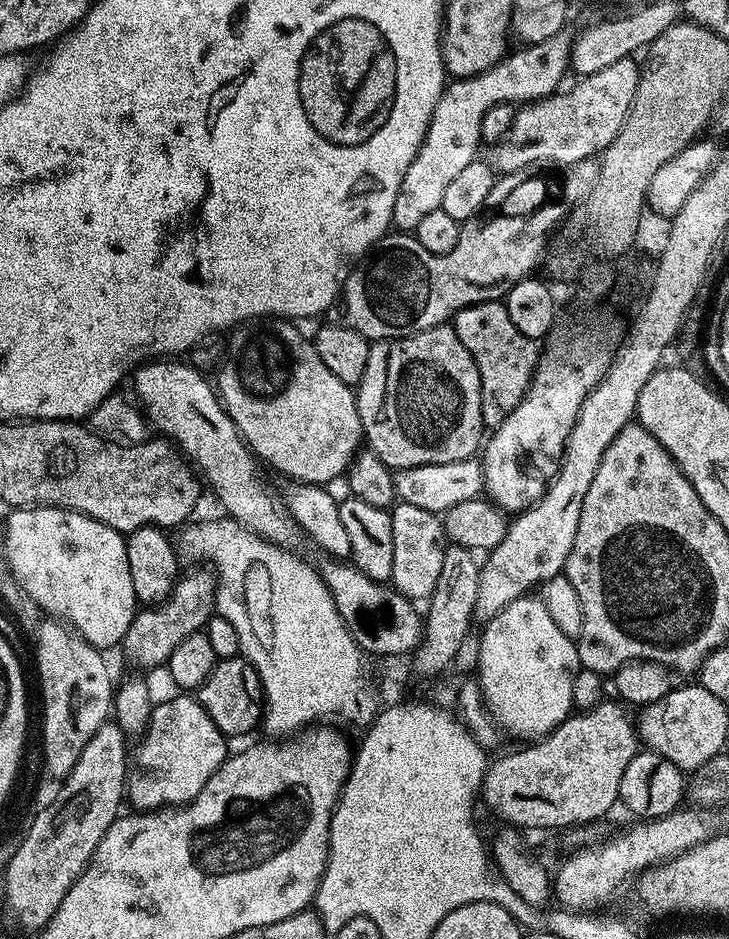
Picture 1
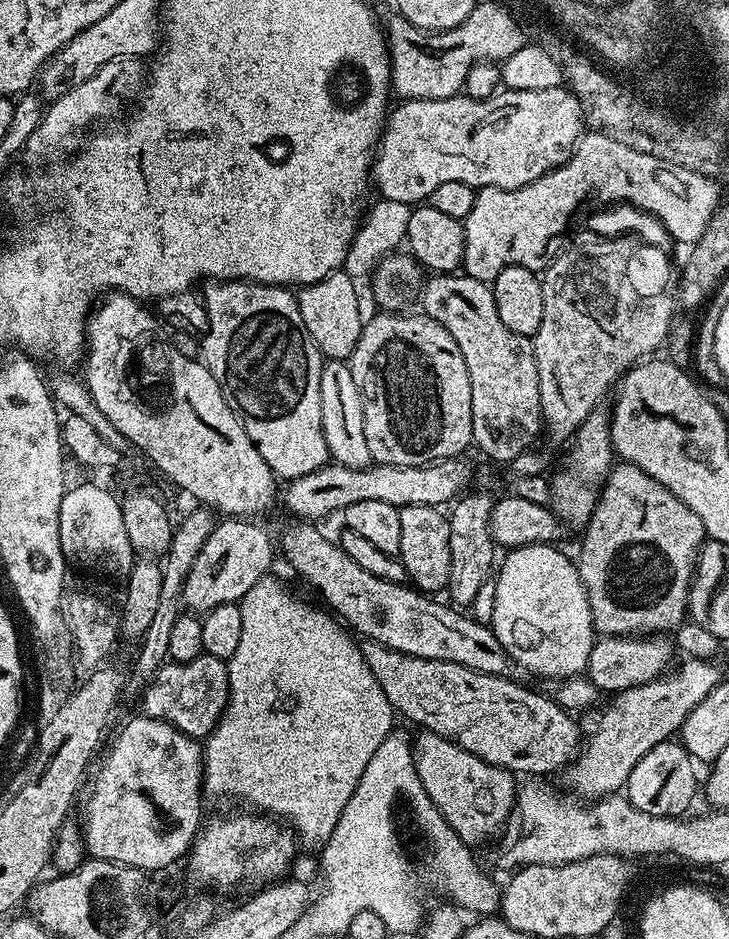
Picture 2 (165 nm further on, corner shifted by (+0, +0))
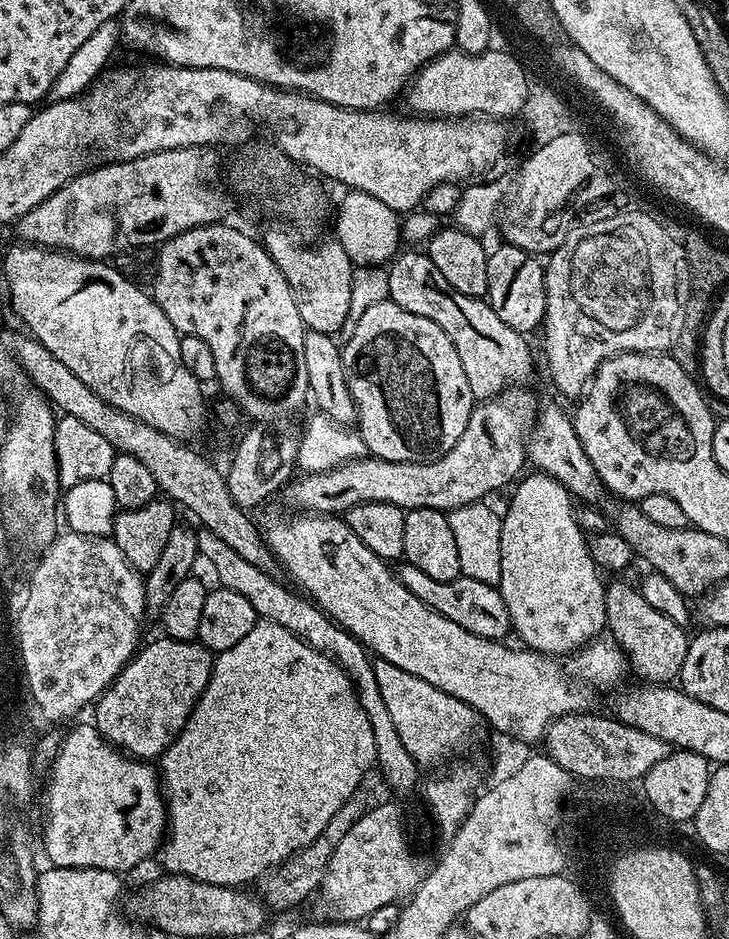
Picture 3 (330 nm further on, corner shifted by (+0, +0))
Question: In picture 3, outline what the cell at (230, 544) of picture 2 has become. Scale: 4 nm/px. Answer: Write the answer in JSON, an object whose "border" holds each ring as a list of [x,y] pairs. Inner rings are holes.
{"border":[[[513,386],[477,403],[470,422],[466,422],[466,430],[462,430],[462,438],[437,460],[421,464],[394,462],[367,454],[325,472],[309,472],[301,475],[301,480],[293,479],[286,488],[288,500],[296,507],[293,509],[308,514],[347,514],[354,506],[366,502],[390,502],[405,510],[433,508],[447,514],[467,504],[481,503],[488,498],[484,496],[508,483],[511,485],[525,471],[526,437],[538,415],[538,403],[526,389]]]}

